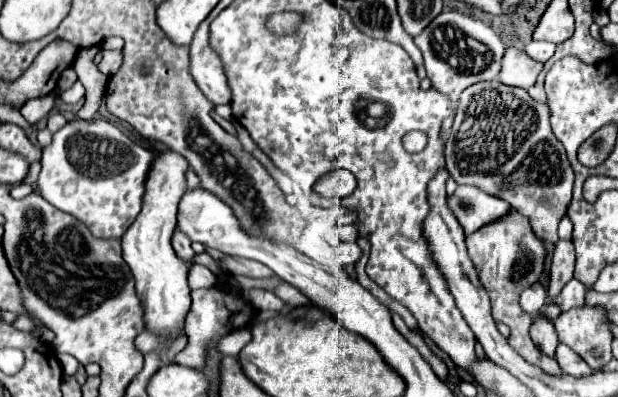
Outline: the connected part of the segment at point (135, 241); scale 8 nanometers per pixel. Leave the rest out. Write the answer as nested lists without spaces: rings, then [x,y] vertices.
[[[162,152],[156,156],[154,166],[148,174],[148,186],[144,194],[142,212],[136,218],[136,222],[126,230],[122,236],[122,250],[124,250],[124,262],[128,264],[134,280],[136,280],[136,294],[142,300],[144,310],[144,328],[162,338],[162,346],[158,352],[168,346],[172,340],[176,340],[182,334],[182,328],[186,324],[188,310],[192,306],[190,286],[188,286],[188,270],[192,264],[204,264],[217,277],[224,275],[216,260],[210,254],[198,254],[194,260],[182,260],[172,248],[172,234],[176,232],[176,214],[178,214],[178,202],[182,194],[186,192],[186,176],[188,162],[176,154],[176,152]]]

